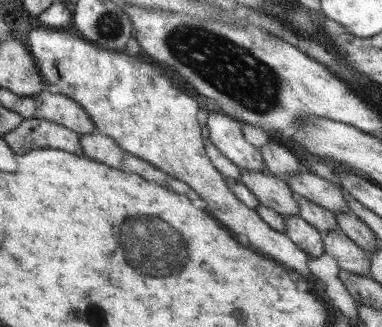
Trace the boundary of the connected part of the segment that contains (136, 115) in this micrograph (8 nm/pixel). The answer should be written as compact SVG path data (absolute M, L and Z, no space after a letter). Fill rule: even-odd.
M36 24L34 30L28 34L28 46L30 46L37 66L41 68L41 76L46 79L47 84L57 86L60 88L60 94L74 99L93 119L96 132L113 138L128 154L145 159L146 162L163 170L166 174L189 184L190 188L196 190L200 198L206 202L204 209L214 219L218 219L222 226L233 230L234 234L244 238L252 250L258 250L260 254L266 254L268 258L280 261L282 266L297 272L310 285L314 284L312 281L314 275L308 264L308 252L302 250L285 232L277 231L260 218L257 210L248 208L234 196L234 193L226 186L224 176L220 176L220 172L214 168L206 156L207 152L204 152L202 130L196 120L196 114L200 110L198 102L192 100L188 94L180 92L178 88L174 88L172 82L168 80L168 76L162 76L154 64L132 60L134 56L126 54L124 50L101 48L94 42L74 35L67 28L56 29Z

